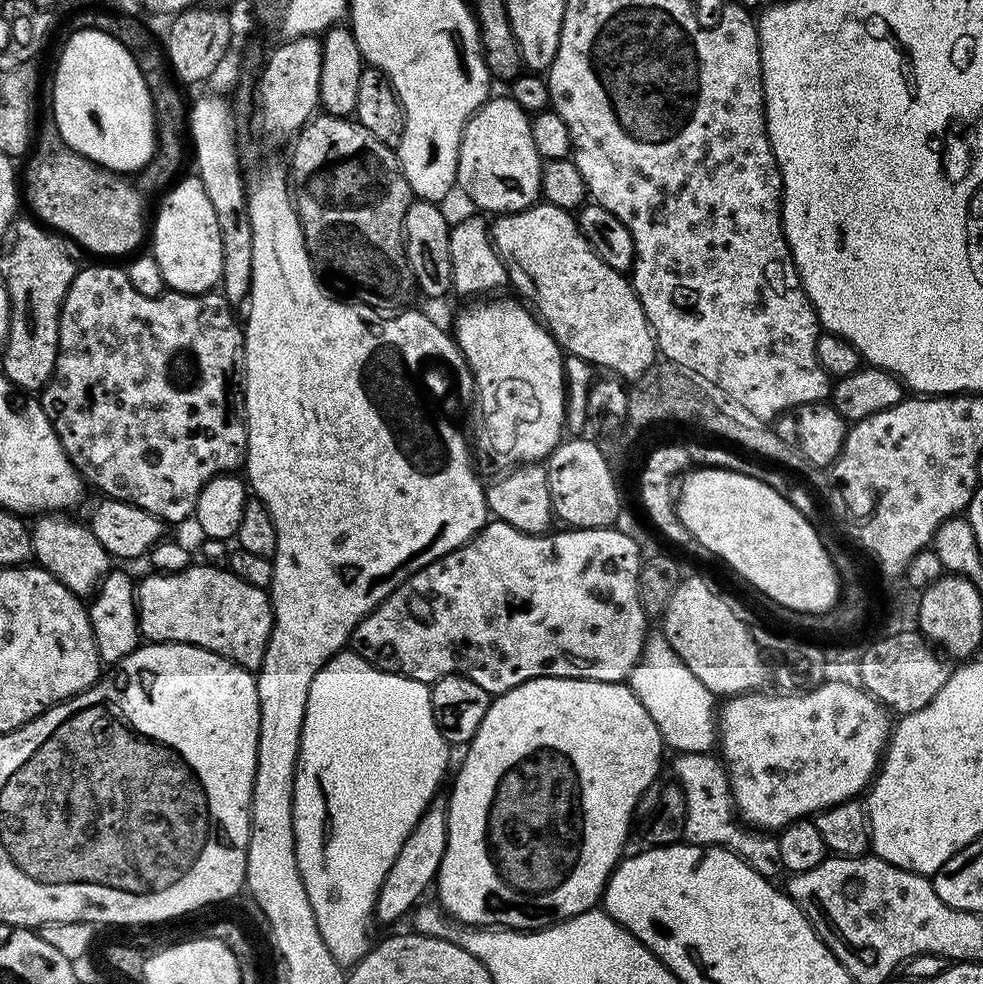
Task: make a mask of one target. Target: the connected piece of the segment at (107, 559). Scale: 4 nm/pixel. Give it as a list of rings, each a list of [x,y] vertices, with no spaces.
[[[40,514],[31,521],[32,553],[39,567],[44,568],[62,586],[81,598],[95,596],[100,583],[113,567],[113,557],[94,538],[91,527],[87,523],[78,524],[70,520],[63,520],[60,514]]]

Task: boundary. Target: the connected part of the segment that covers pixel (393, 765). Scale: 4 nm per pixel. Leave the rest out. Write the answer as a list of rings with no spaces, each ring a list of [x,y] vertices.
[[[351,650],[339,652],[334,659],[326,662],[326,666],[322,666],[322,670],[318,670],[318,674],[314,678],[314,682],[310,682],[310,694],[306,702],[306,718],[304,719],[304,729],[302,730],[302,738],[300,739],[300,757],[296,763],[296,785],[294,786],[294,834],[296,835],[296,857],[298,858],[298,870],[302,874],[302,882],[306,886],[306,894],[310,894],[310,906],[314,906],[314,918],[318,922],[318,930],[322,934],[322,942],[326,942],[326,950],[330,950],[330,954],[341,966],[351,966],[357,964],[365,954],[367,954],[370,941],[368,935],[372,932],[372,920],[374,921],[374,913],[376,910],[376,895],[382,886],[382,882],[386,878],[386,870],[390,870],[390,862],[394,862],[394,858],[398,854],[398,850],[402,850],[402,842],[406,842],[406,838],[410,834],[410,830],[414,830],[414,826],[418,822],[418,818],[428,809],[434,797],[437,795],[436,787],[440,784],[440,779],[444,776],[444,771],[448,768],[448,752],[450,746],[440,733],[440,729],[435,725],[434,710],[431,709],[431,687],[429,685],[411,680],[405,676],[400,676],[397,672],[384,672],[381,668],[375,668],[370,662],[366,662],[361,656],[357,656]]]

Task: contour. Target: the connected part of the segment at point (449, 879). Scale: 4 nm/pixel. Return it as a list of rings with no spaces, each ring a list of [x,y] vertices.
[[[543,676],[522,682],[522,686],[514,686],[514,690],[503,692],[502,695],[495,697],[492,704],[486,710],[486,718],[482,718],[482,726],[474,734],[471,744],[467,745],[464,756],[464,765],[460,768],[460,773],[456,776],[456,781],[452,784],[452,796],[447,797],[448,802],[448,841],[444,857],[440,863],[440,872],[434,881],[434,892],[440,895],[438,904],[441,909],[455,923],[461,926],[475,926],[477,928],[499,928],[514,932],[536,932],[539,928],[548,928],[552,924],[559,924],[562,920],[569,920],[571,916],[577,916],[583,912],[593,911],[601,903],[604,895],[604,888],[608,885],[608,879],[612,877],[612,872],[620,863],[625,855],[624,843],[628,840],[628,827],[632,824],[632,811],[636,808],[636,803],[640,800],[640,795],[651,786],[656,780],[656,775],[660,772],[660,755],[666,752],[664,739],[660,737],[658,726],[650,714],[646,714],[646,706],[638,702],[638,698],[632,693],[631,687],[627,683],[621,682],[611,684],[610,682],[598,682],[597,680],[571,680],[570,678],[558,678],[557,676]]]

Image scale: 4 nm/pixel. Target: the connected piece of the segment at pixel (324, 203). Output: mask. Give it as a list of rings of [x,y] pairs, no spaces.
[[[327,114],[313,116],[299,132],[295,133],[292,142],[290,184],[294,189],[294,203],[296,205],[296,213],[300,219],[300,225],[302,226],[304,245],[310,254],[310,262],[316,275],[320,277],[321,281],[329,289],[335,290],[341,297],[351,298],[357,305],[363,306],[365,309],[381,308],[384,311],[381,313],[384,314],[391,313],[393,310],[407,309],[411,305],[408,303],[411,302],[412,295],[417,295],[418,292],[416,279],[410,270],[408,259],[404,253],[404,215],[406,210],[412,205],[414,197],[410,186],[406,182],[406,178],[400,172],[399,155],[389,145],[378,142],[378,138],[374,138],[374,134],[370,134],[370,130],[366,130],[366,126],[362,126],[359,120],[342,116],[329,116]]]

